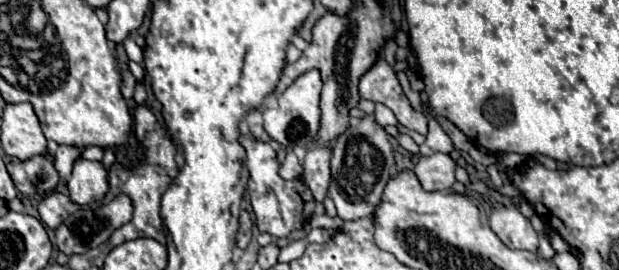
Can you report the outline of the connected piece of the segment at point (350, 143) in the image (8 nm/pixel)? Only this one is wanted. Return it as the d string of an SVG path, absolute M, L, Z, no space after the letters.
M368 115L360 123L354 123L348 133L340 137L336 149L332 151L332 183L328 189L328 197L334 201L338 217L344 221L372 217L374 207L380 201L380 193L394 173L394 149L384 129L374 121L374 115Z

